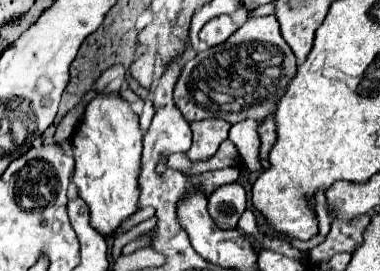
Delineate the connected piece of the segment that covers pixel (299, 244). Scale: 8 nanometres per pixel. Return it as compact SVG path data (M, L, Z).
M318 233L308 241L302 241L300 239L293 238L290 240L290 242L293 247L303 250L303 252L307 252L307 250L311 250L311 248L321 244L324 240L325 237Z

